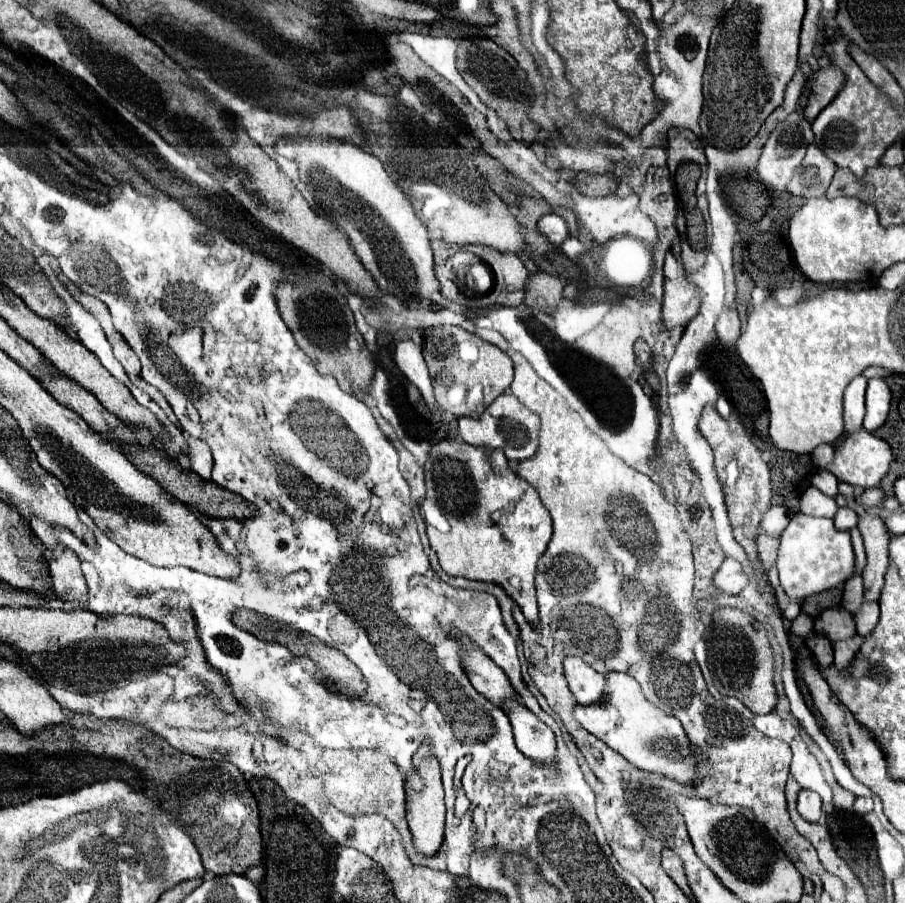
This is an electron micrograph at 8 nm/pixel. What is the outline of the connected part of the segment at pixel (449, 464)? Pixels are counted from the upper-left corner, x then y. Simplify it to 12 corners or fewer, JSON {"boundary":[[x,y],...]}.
{"boundary":[[434,443],[428,527],[448,575],[502,585],[538,625],[552,519],[502,451]]}

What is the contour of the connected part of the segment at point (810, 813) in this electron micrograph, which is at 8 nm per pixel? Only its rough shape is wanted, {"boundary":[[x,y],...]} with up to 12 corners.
{"boundary":[[814,791],[798,793],[798,813],[812,823],[822,815],[822,799]]}

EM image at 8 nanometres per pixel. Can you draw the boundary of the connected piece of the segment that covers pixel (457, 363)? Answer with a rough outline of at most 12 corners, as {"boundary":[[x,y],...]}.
{"boundary":[[462,327],[424,333],[438,405],[478,417],[512,359]]}

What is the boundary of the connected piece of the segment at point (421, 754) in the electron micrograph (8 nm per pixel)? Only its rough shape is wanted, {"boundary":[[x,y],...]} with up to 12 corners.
{"boundary":[[428,741],[412,757],[424,787],[406,785],[408,825],[420,855],[444,839],[440,763]]}

